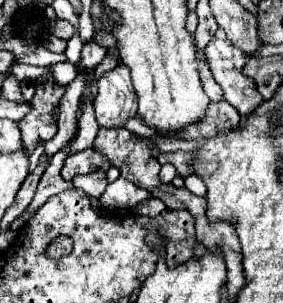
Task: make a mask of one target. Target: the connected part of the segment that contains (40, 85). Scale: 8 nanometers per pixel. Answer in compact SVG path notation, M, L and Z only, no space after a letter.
M51 72L39 76L33 86L35 96L31 98L31 110L23 120L17 122L27 156L31 156L39 142L49 142L55 136L57 120L53 116L53 110L59 106L59 100L65 94L65 88L55 82Z

